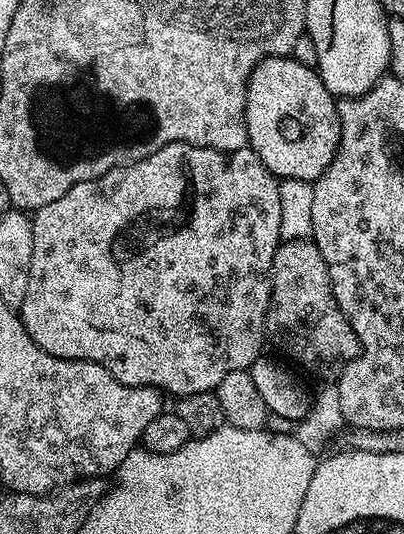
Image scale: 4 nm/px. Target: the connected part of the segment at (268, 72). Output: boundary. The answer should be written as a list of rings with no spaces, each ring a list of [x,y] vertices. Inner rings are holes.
[[[272,55],[260,59],[249,78],[245,98],[248,146],[267,165],[278,180],[298,179],[313,183],[331,165],[340,145],[340,119],[337,116],[337,99],[323,85],[321,76],[314,68],[295,61],[292,57]]]

